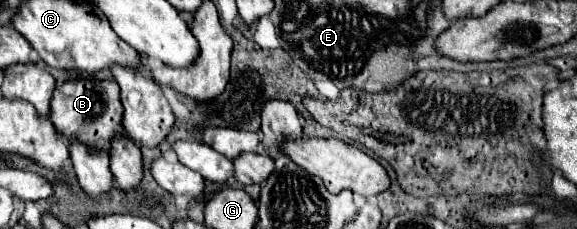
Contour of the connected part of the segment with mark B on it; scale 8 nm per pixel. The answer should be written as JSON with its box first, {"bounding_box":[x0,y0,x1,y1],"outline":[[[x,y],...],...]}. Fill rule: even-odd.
{"bounding_box":[51,79,123,151],"outline":[[[71,79],[55,89],[51,97],[51,121],[67,139],[77,139],[89,149],[109,151],[111,139],[123,131],[123,105],[119,101],[119,87],[109,79]]]}

